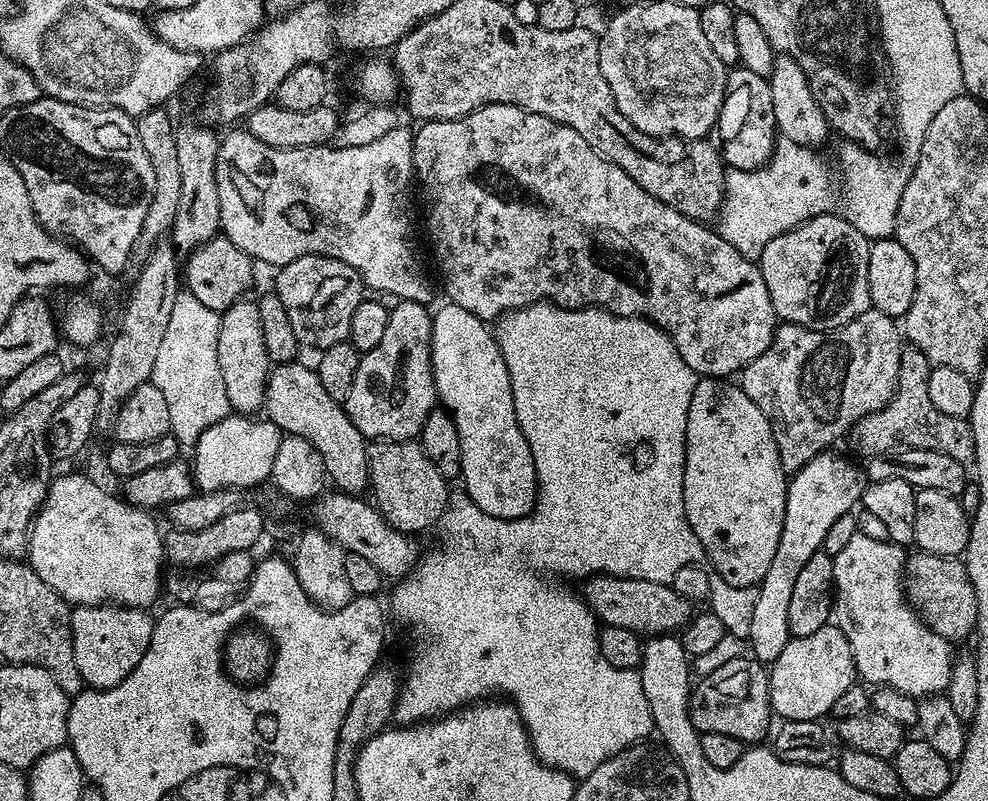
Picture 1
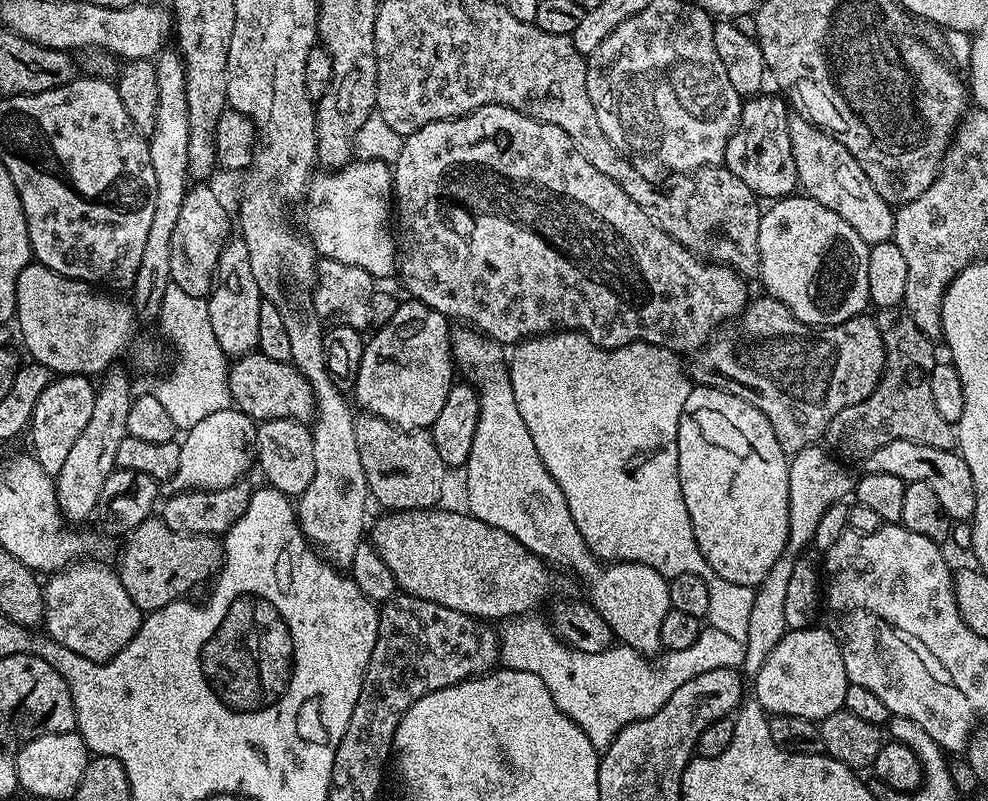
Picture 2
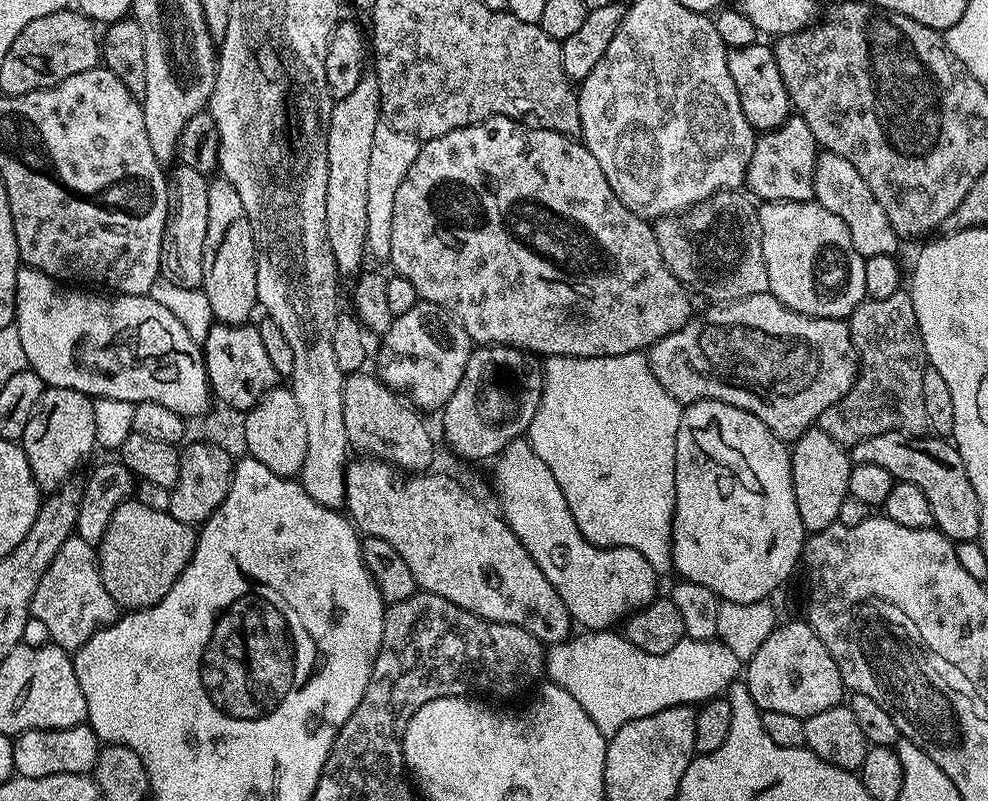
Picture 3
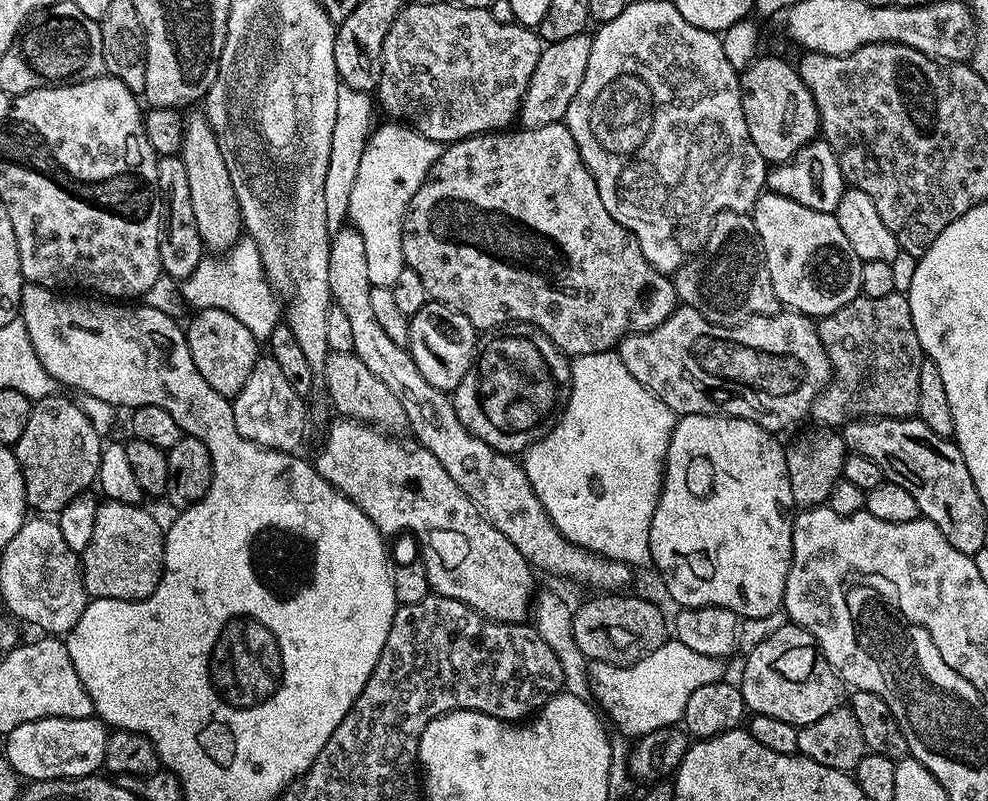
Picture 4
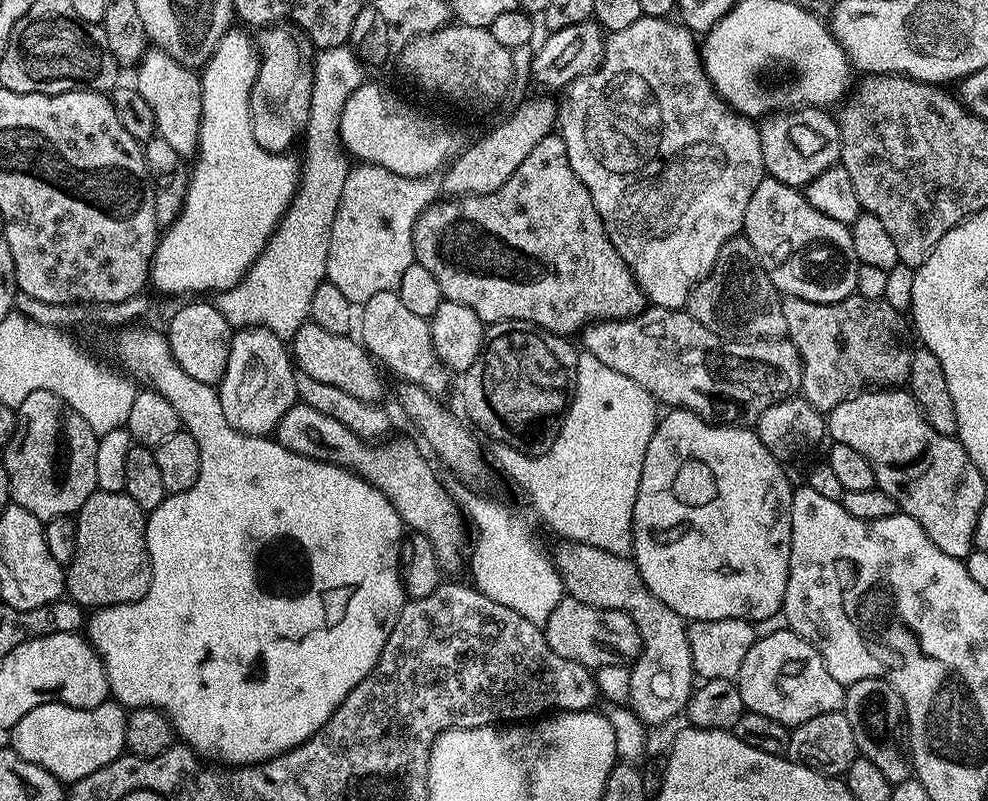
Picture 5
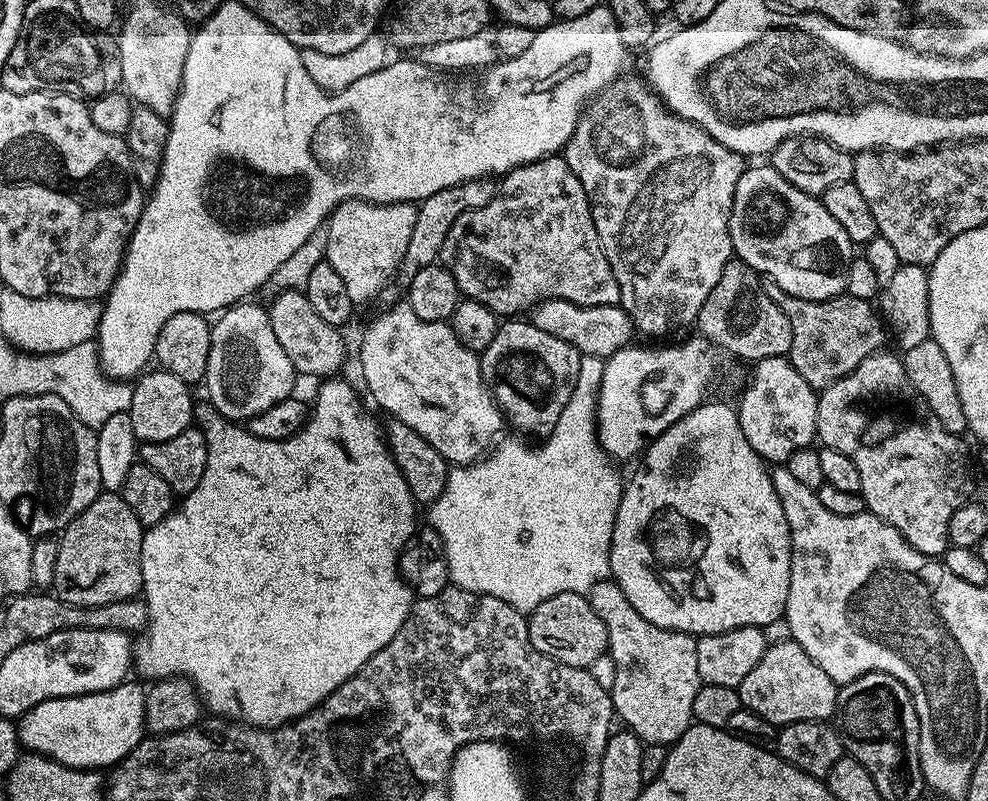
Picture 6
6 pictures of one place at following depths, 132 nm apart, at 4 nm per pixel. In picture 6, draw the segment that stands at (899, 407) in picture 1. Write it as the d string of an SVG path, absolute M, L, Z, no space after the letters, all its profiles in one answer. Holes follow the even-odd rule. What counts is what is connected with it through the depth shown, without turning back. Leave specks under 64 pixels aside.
M771 282L765 283L764 289L790 322L792 345L787 359L814 389L829 388L838 378L850 374L858 362L866 362L870 354L885 347L886 325L873 301L847 294L829 300L803 300Z

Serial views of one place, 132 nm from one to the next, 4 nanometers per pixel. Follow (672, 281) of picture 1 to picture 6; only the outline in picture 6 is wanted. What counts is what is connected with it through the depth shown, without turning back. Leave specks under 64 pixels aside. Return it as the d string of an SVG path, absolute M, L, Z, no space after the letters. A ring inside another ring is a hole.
M560 154L523 164L507 173L499 181L496 195L490 202L486 202L486 206L462 214L462 218L458 218L454 226L450 226L450 234L446 234L446 242L442 242L439 263L443 264L446 270L450 270L454 282L458 282L461 293L467 299L482 302L482 306L486 306L500 318L512 318L517 314L527 313L532 305L540 303L541 300L565 300L574 302L578 306L610 306L620 302L618 278L614 278L614 270L610 270L610 262L602 250L602 242L598 238L598 230L594 226L592 217L592 204L588 201L586 190L582 190L582 182L578 182L574 170L570 170L570 166Z

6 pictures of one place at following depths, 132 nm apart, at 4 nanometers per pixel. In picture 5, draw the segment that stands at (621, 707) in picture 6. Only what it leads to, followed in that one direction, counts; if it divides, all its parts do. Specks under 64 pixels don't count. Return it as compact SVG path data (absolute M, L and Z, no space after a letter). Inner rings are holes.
M560 542L554 551L554 563L567 595L586 602L586 606L627 612L640 635L640 655L631 665L627 703L645 726L664 724L683 713L694 687L690 658L688 624L666 602L662 602L642 582L635 560L610 554L589 544Z

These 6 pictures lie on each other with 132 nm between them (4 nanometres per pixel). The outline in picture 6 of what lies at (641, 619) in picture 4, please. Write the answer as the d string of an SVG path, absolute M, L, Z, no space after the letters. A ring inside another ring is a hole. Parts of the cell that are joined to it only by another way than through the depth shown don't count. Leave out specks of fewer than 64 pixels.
M573 592L554 594L554 598L546 598L542 606L527 613L530 646L566 666L591 669L599 656L608 651L608 635L606 626L602 626L602 618L594 614L587 595L579 596Z

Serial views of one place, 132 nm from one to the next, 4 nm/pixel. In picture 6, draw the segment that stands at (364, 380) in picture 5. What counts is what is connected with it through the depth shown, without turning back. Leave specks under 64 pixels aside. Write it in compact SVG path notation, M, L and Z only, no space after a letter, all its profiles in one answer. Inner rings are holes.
M289 290L276 292L272 304L267 305L270 326L274 326L274 335L286 353L286 358L295 366L297 373L304 376L332 378L344 364L344 340L340 337L341 329L328 324L310 306L310 298L303 291Z

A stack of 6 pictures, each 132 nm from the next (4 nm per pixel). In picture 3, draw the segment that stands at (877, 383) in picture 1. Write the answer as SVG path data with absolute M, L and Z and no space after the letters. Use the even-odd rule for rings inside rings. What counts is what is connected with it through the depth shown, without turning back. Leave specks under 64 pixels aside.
M769 291L712 309L700 321L689 320L686 326L662 338L646 352L654 378L681 405L696 404L699 400L726 402L757 416L778 439L793 442L854 386L858 361L847 319L831 320L795 312Z

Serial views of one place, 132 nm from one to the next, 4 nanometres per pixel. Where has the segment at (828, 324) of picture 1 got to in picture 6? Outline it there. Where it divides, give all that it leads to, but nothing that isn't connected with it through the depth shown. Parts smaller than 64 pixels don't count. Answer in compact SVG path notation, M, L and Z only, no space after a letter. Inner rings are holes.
M771 166L745 167L742 178L738 178L730 214L730 238L735 259L750 265L786 294L803 300L845 295L846 278L854 259L852 240L834 222L823 199L798 190Z

